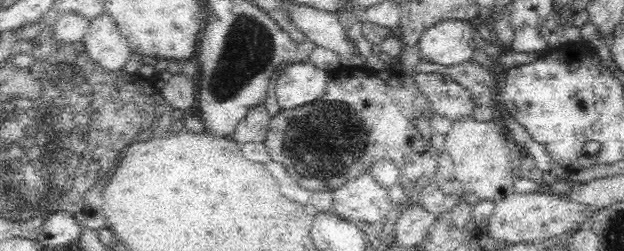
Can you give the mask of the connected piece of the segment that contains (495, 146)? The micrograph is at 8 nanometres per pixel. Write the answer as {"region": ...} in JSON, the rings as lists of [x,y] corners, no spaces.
{"region":[[[475,115],[452,123],[445,135],[445,150],[454,162],[456,179],[463,188],[480,196],[480,200],[497,203],[515,192],[515,175],[512,173],[511,150],[504,133],[494,121],[479,121]]]}

